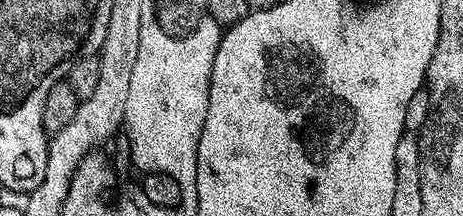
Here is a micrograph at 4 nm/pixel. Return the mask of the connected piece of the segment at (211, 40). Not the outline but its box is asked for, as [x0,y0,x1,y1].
[123,16,223,180]

